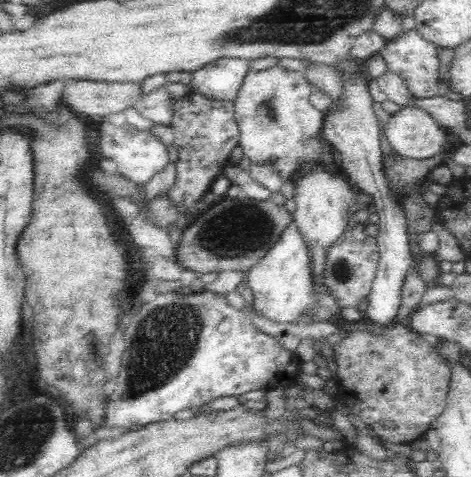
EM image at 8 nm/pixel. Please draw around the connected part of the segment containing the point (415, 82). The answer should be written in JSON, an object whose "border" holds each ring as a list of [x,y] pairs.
{"border":[[[414,29],[386,40],[379,52],[384,56],[387,69],[397,73],[403,80],[408,92],[417,97],[434,97],[441,93],[437,84],[437,69],[440,67],[437,45],[420,37]]]}

